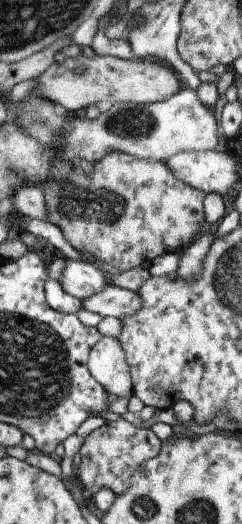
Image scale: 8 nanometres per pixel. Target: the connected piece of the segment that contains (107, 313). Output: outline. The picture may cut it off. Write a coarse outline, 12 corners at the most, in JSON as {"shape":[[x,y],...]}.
{"shape":[[109,286],[83,300],[83,310],[103,318],[133,316],[141,296]]}

